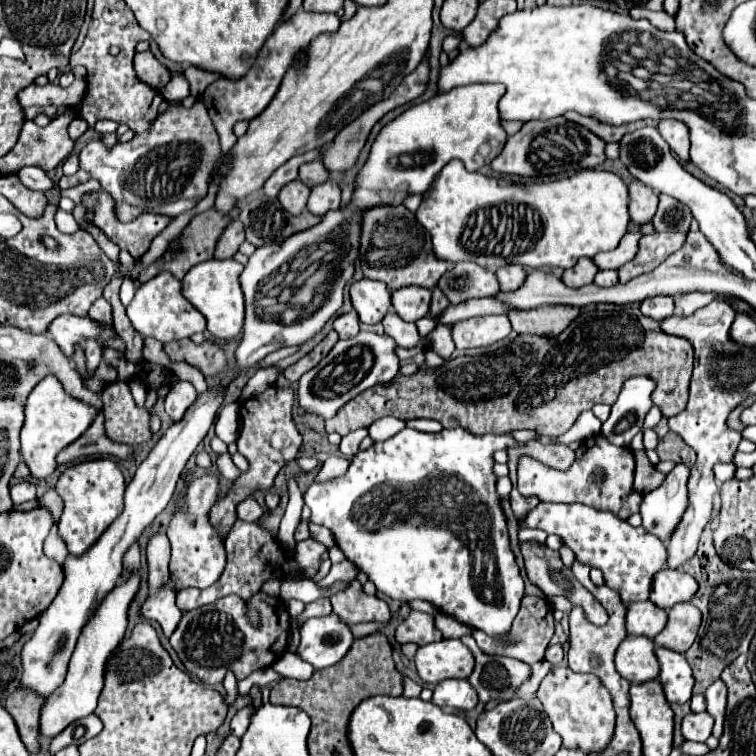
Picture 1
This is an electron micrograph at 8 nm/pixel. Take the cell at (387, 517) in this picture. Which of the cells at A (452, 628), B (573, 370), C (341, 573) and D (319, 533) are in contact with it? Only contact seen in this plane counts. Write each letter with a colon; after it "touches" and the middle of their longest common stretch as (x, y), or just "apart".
A: touches (456, 619)
B: touches (476, 433)
C: touches (353, 564)
D: touches (326, 527)

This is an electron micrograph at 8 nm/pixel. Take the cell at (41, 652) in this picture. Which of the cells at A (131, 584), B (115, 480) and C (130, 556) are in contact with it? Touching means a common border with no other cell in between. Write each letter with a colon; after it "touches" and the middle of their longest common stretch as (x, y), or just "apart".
A: touches (80, 634)
B: touches (105, 529)
C: touches (124, 555)

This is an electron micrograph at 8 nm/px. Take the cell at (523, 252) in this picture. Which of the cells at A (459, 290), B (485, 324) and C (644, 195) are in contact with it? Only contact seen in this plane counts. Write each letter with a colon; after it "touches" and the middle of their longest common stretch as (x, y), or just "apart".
A: touches (478, 263)
B: apart
C: touches (628, 204)

